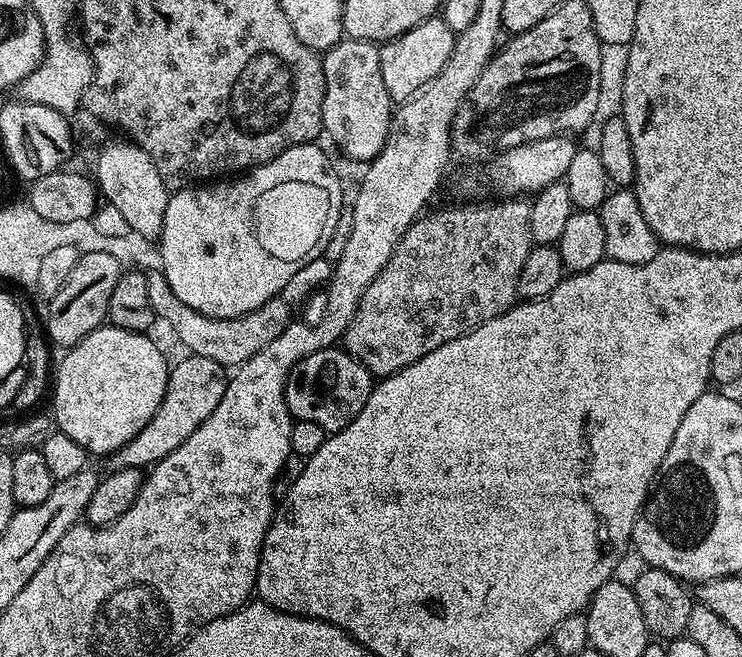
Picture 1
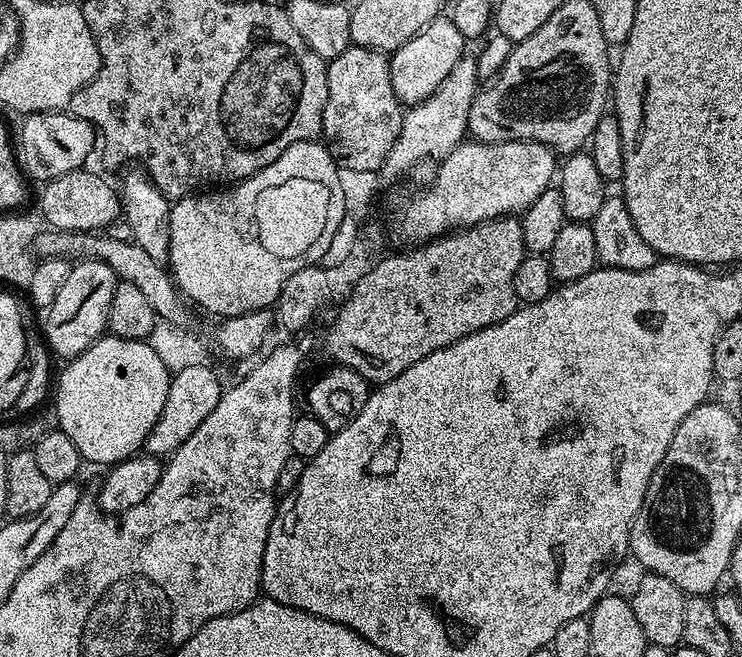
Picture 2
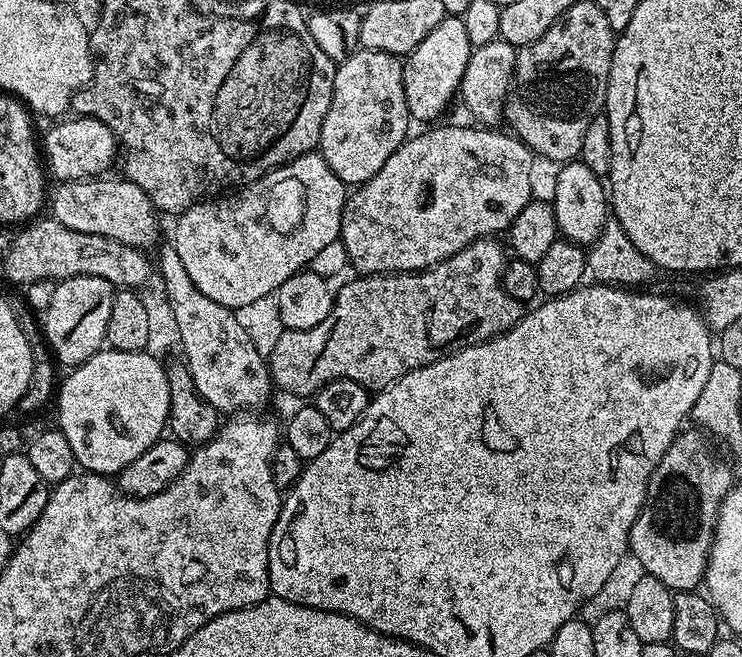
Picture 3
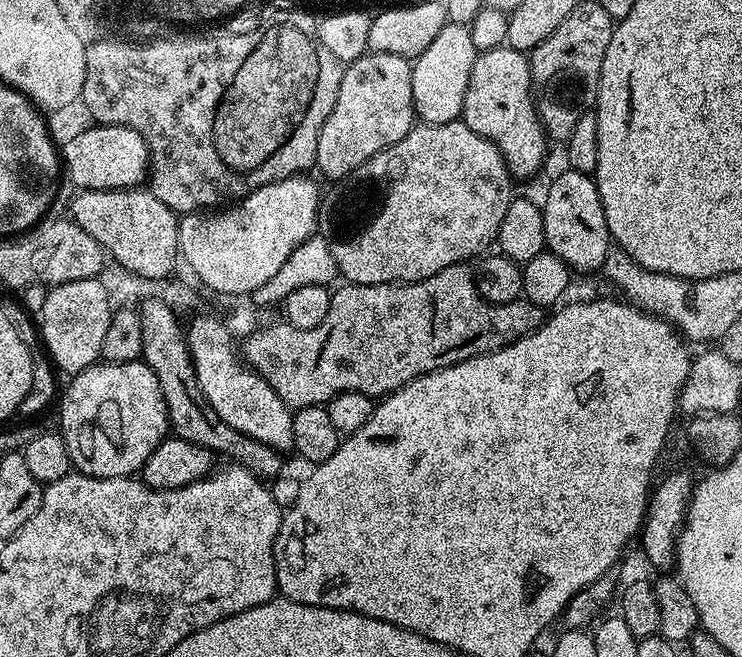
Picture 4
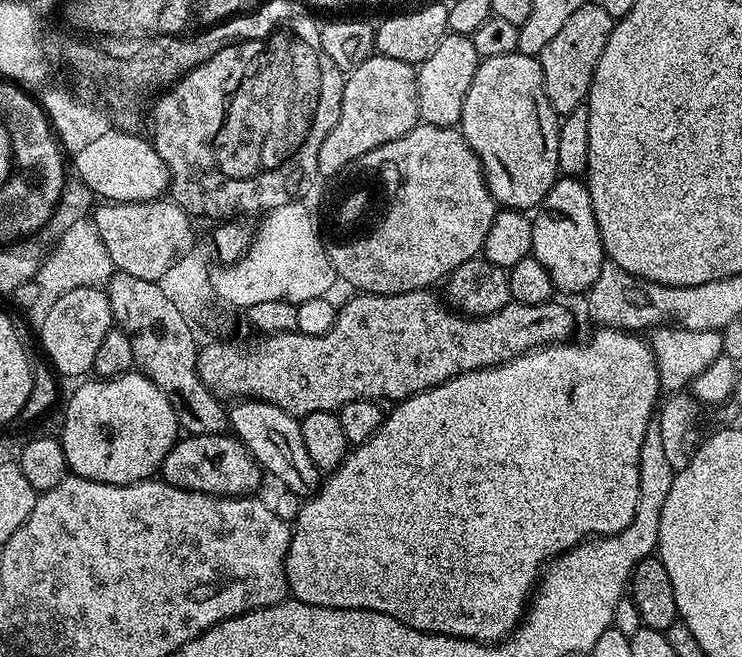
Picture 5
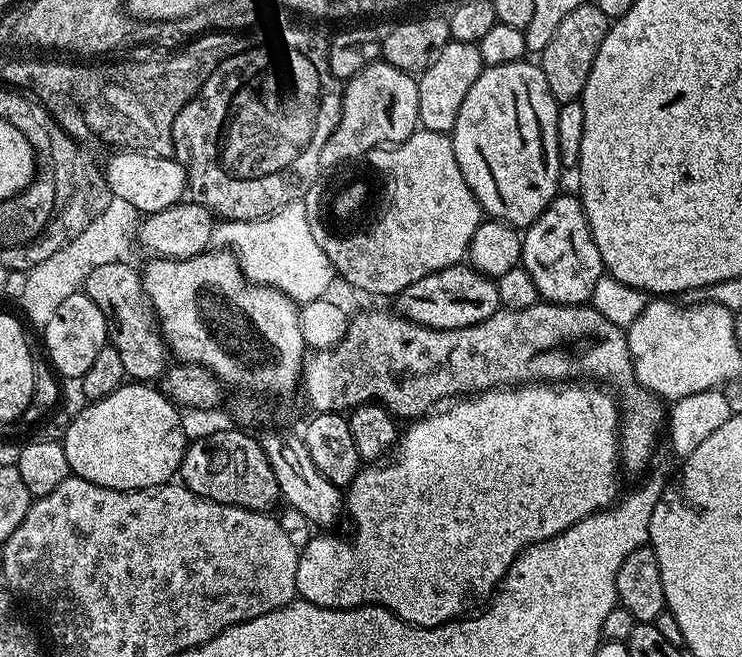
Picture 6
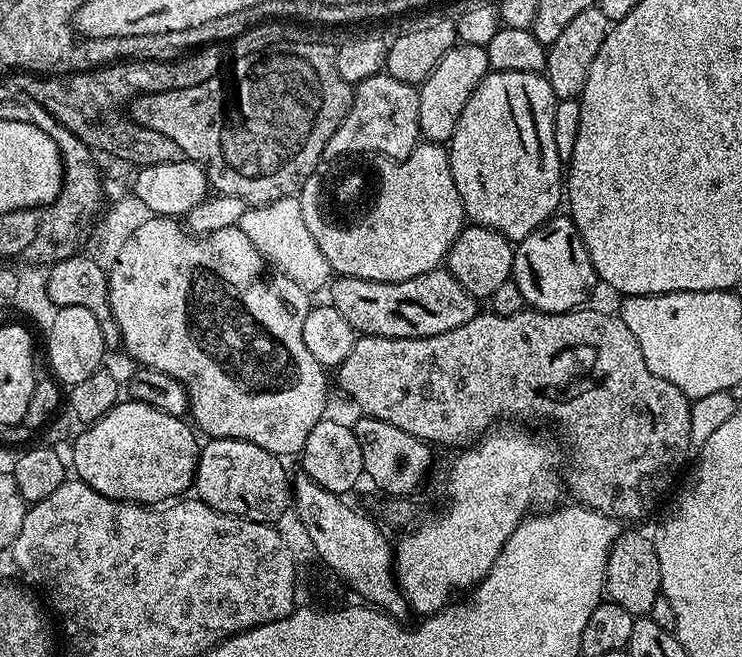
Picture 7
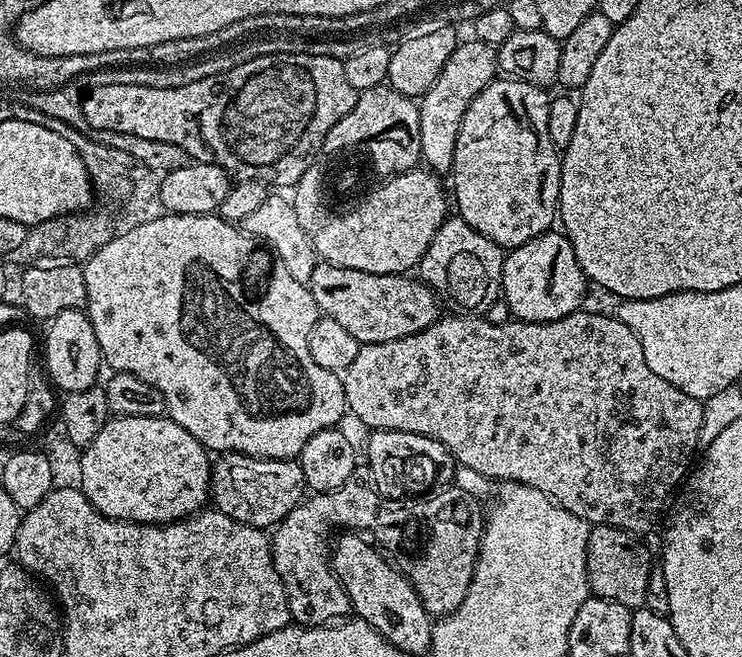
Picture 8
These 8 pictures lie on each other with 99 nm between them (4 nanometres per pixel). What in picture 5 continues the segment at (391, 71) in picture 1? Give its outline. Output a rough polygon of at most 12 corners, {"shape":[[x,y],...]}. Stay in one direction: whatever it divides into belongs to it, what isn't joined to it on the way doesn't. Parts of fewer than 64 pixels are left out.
{"shape":[[445,34],[418,65],[423,123],[454,128],[480,61]]}

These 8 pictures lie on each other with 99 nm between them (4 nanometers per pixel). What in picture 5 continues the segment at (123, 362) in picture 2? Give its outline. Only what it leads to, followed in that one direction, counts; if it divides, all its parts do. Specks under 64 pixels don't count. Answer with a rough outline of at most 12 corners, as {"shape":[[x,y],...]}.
{"shape":[[139,374],[92,378],[63,409],[75,475],[137,484],[178,439]]}

